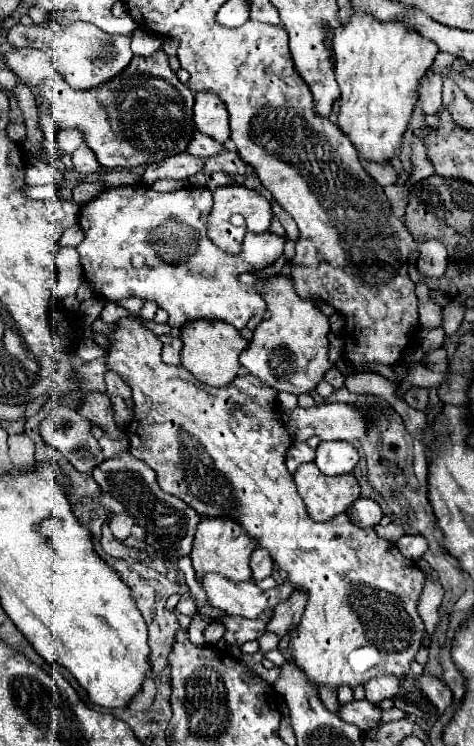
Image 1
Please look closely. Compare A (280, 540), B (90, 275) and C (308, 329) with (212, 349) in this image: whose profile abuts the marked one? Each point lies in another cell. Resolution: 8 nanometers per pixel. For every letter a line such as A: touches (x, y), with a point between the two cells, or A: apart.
A: touches (205, 382)
B: touches (211, 319)
C: touches (242, 352)

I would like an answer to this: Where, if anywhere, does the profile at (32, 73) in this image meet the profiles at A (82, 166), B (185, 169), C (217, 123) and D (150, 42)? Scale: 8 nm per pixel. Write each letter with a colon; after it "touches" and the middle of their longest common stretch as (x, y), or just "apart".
A: touches (95, 156)
B: touches (164, 158)
C: touches (192, 112)
D: touches (147, 56)

